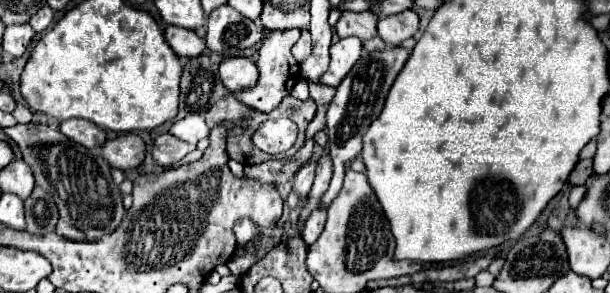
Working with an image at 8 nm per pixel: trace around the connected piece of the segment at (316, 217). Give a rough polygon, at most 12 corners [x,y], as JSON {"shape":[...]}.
{"shape":[[318,208],[306,220],[302,240],[316,242],[326,222],[326,208]]}

